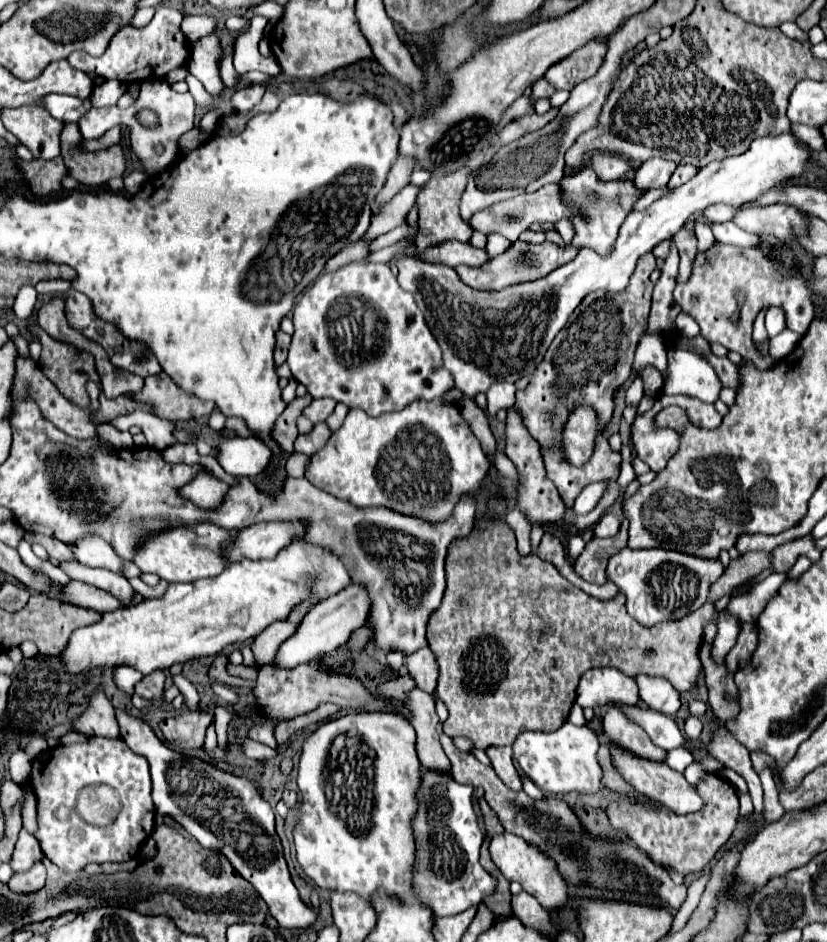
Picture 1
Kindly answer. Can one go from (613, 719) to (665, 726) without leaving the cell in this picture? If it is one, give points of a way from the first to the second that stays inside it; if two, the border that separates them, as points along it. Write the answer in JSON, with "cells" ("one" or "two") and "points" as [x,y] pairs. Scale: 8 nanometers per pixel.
{"cells":"two","points":[[617,705],[620,710],[625,711],[635,723],[638,723],[648,733],[650,740],[656,746],[667,751]]}

